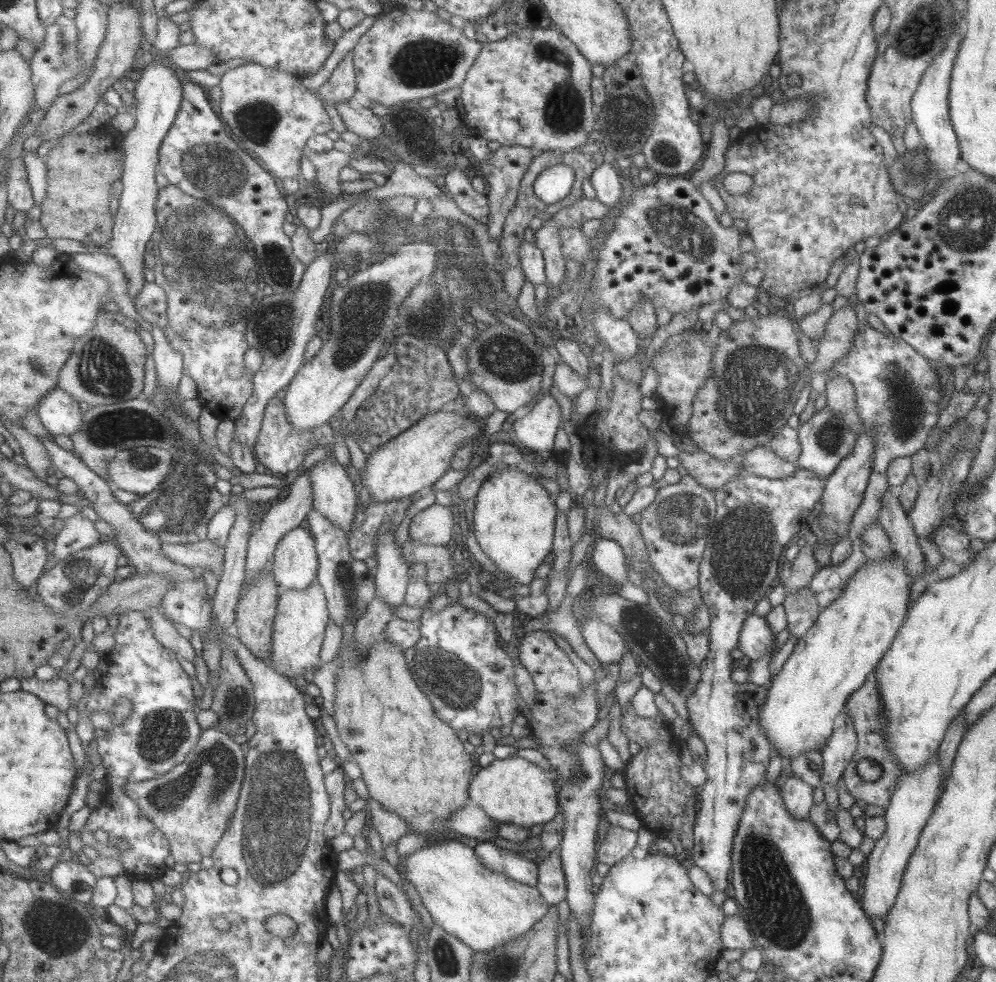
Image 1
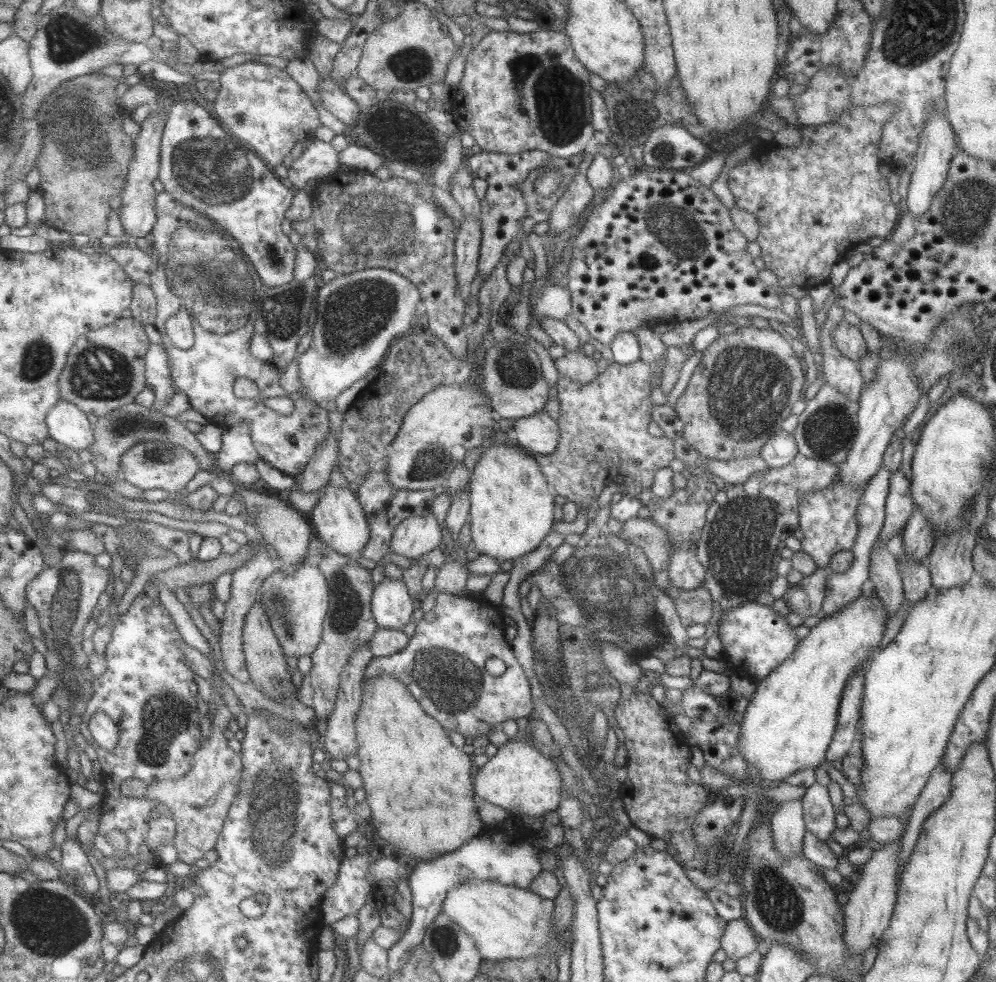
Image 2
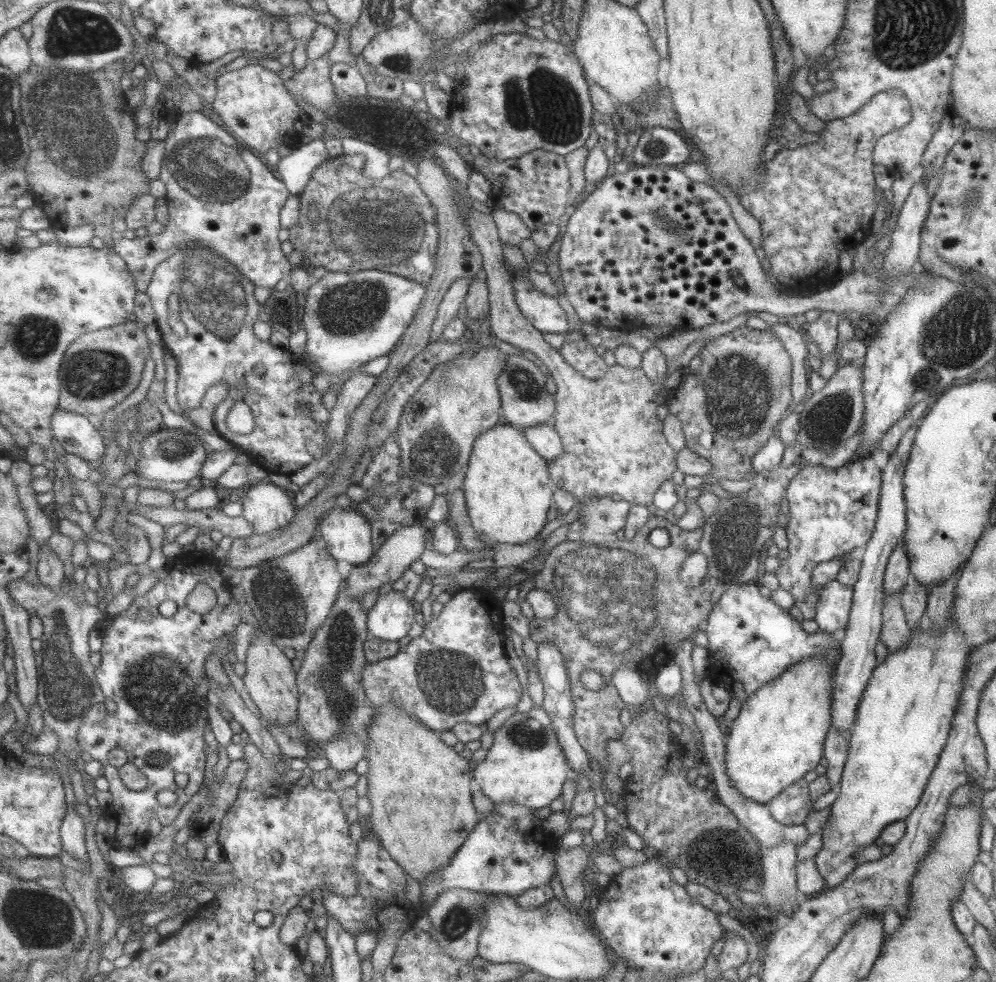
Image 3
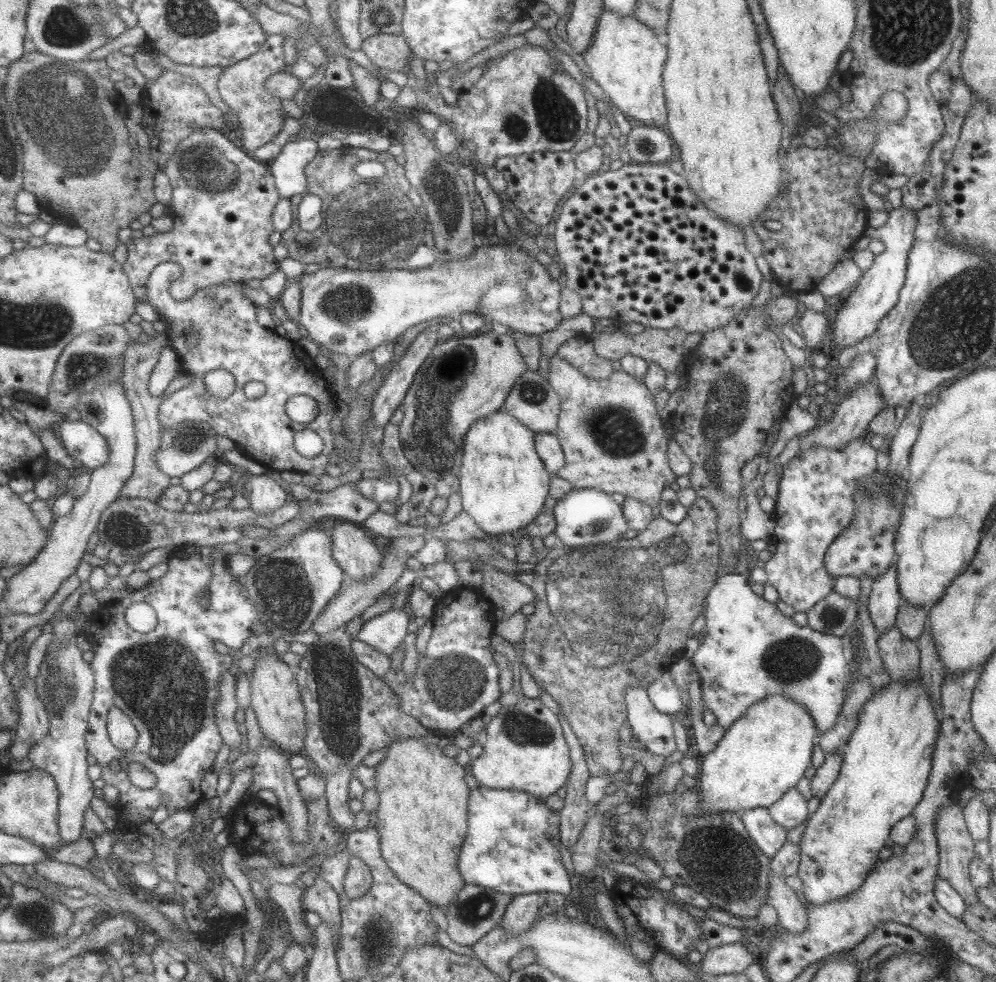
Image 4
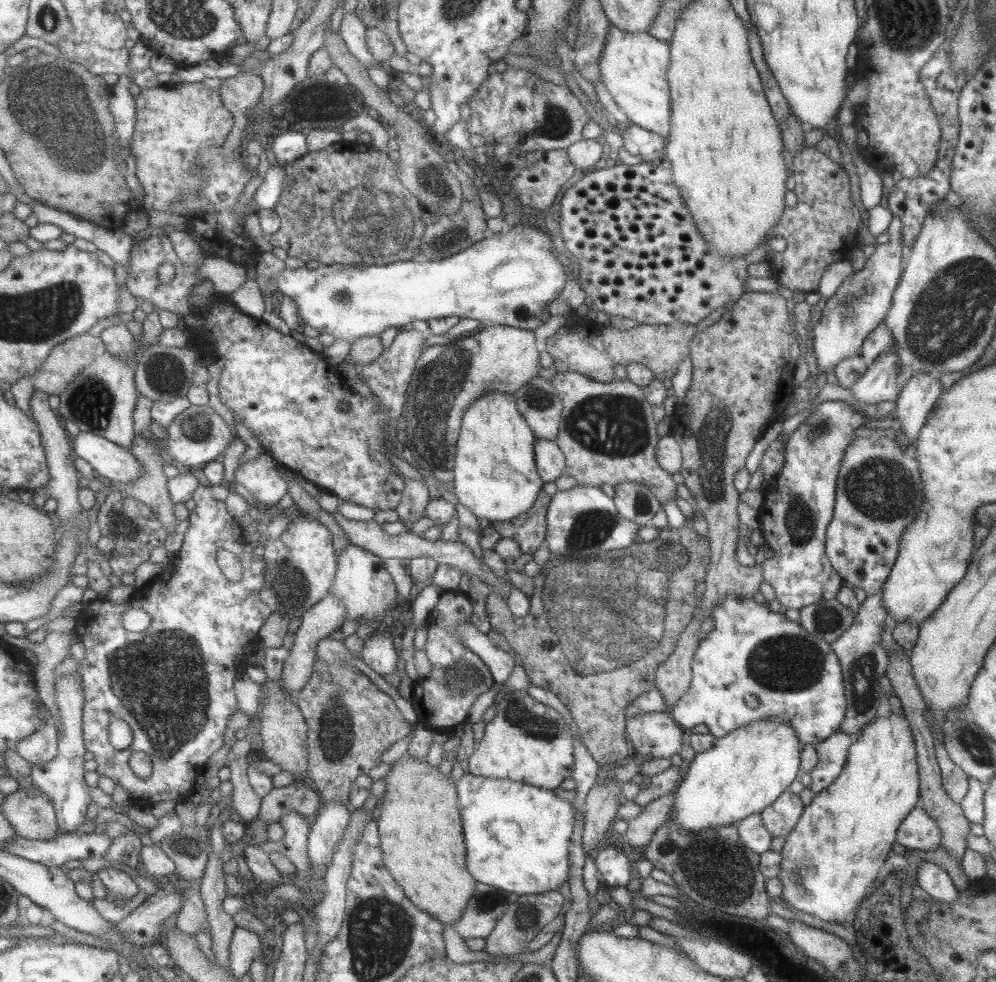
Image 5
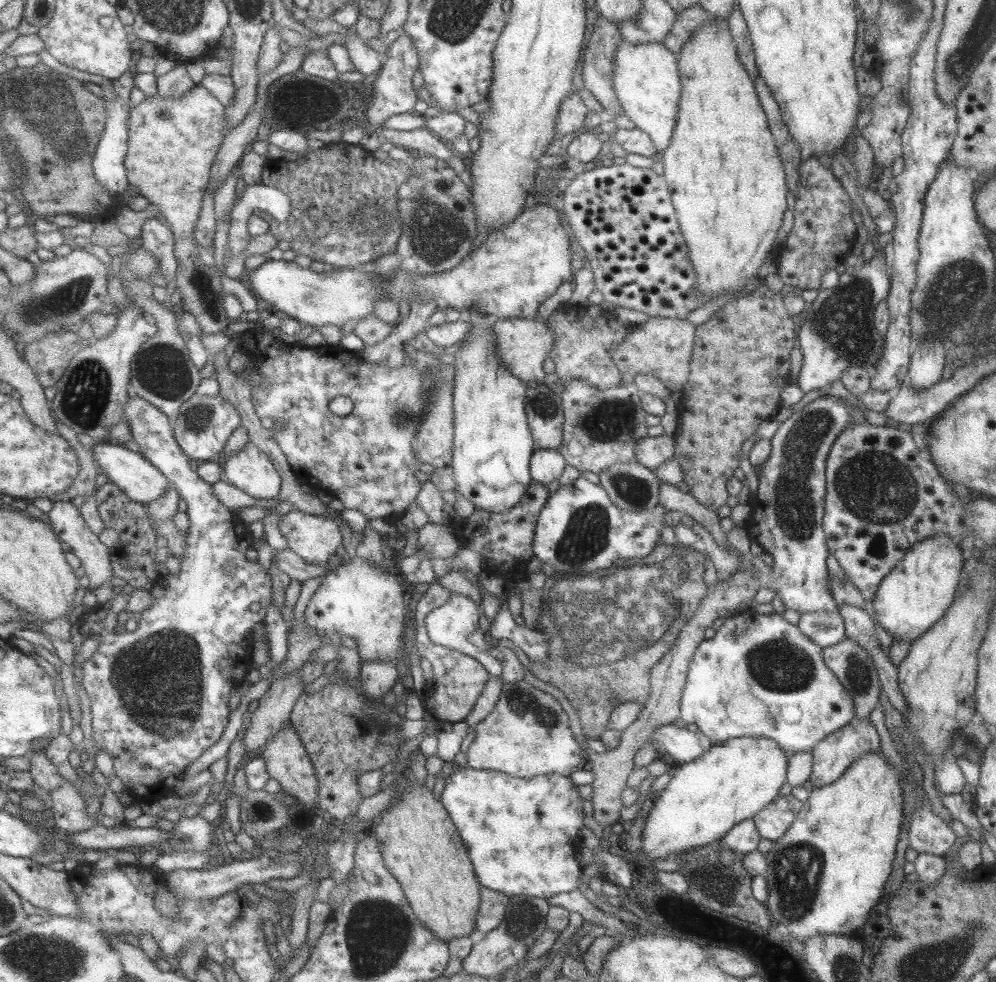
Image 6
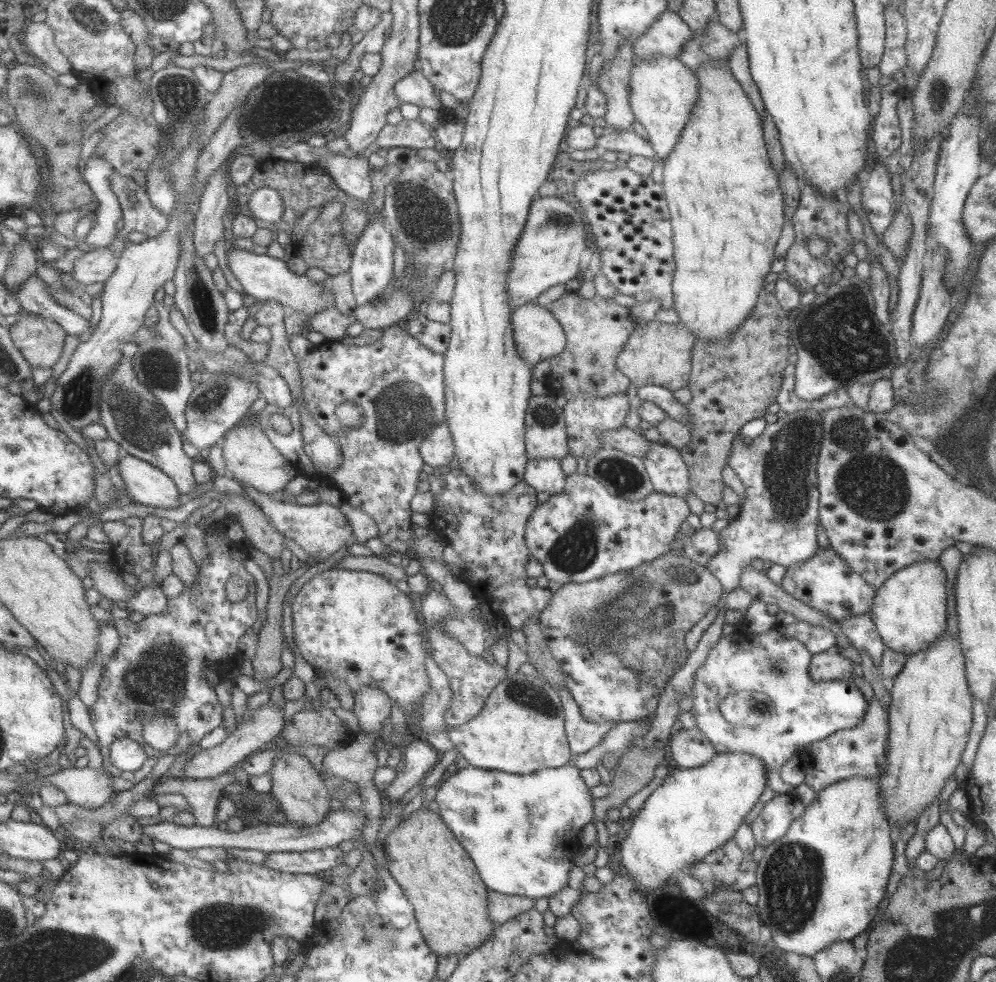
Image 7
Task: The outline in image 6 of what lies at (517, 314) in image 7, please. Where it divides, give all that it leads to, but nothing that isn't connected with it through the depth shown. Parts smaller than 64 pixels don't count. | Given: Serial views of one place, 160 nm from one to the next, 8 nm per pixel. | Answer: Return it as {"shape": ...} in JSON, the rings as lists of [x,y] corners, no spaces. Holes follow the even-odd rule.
{"shape":[[[502,318],[497,319],[492,324],[496,353],[503,368],[517,380],[523,381],[527,387],[541,385],[545,373],[543,373],[542,364],[548,357],[549,351],[554,343],[553,331],[544,322],[536,318]]]}

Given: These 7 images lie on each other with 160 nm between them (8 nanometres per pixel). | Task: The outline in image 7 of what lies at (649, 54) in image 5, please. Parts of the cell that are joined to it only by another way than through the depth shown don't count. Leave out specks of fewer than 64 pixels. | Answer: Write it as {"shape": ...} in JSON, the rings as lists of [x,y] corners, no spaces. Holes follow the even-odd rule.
{"shape":[[[652,56],[652,58],[634,57],[629,78],[629,108],[633,118],[647,132],[648,142],[655,152],[656,161],[660,162],[671,154],[679,141],[681,131],[691,115],[691,109],[697,101],[697,80],[678,58]]]}

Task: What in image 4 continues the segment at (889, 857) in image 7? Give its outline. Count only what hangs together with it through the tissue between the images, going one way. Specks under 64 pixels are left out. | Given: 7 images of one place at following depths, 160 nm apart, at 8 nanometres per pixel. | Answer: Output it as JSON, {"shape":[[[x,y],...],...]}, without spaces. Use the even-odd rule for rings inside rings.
{"shape":[[[920,674],[914,676],[914,680],[908,682],[891,682],[883,689],[875,689],[870,700],[861,707],[861,713],[858,716],[858,724],[853,729],[847,744],[841,750],[842,763],[839,769],[838,777],[833,781],[829,790],[820,798],[817,809],[808,815],[809,819],[803,830],[801,841],[799,842],[799,862],[797,867],[797,878],[801,880],[801,887],[798,891],[802,901],[806,904],[825,904],[834,900],[841,900],[845,895],[857,890],[859,885],[865,880],[867,873],[872,870],[874,864],[879,860],[877,852],[884,847],[885,841],[889,837],[889,831],[893,825],[904,816],[911,815],[915,805],[923,798],[923,791],[927,784],[927,777],[931,768],[931,757],[935,741],[939,732],[939,717],[931,709],[931,701],[927,697],[926,688],[923,688],[920,681]]]}

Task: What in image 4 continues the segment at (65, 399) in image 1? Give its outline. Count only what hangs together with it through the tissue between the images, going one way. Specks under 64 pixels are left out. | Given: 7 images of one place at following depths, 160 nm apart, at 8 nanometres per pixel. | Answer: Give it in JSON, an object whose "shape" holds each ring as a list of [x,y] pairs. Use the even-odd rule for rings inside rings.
{"shape":[[[64,419],[55,431],[66,452],[80,468],[94,470],[109,462],[110,441],[90,424]]]}

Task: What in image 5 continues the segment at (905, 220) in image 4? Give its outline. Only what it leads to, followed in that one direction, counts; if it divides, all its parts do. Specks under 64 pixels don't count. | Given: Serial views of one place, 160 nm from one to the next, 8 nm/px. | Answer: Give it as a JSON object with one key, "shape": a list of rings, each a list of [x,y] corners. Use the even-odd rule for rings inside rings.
{"shape":[[[893,217],[887,230],[888,240],[882,244],[877,243],[874,252],[865,259],[863,268],[844,278],[835,292],[826,298],[820,319],[811,330],[818,373],[833,369],[845,358],[858,356],[867,334],[887,314],[893,291],[900,279],[899,260],[905,257],[900,230],[901,221]]]}

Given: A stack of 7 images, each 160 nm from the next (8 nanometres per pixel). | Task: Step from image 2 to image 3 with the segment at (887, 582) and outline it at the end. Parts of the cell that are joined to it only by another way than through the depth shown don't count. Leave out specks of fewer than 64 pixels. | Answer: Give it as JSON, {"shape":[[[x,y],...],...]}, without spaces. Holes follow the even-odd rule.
{"shape":[[[900,593],[883,596],[879,641],[885,645],[888,654],[903,649],[903,645],[909,641],[912,632],[907,627],[899,595]]]}

